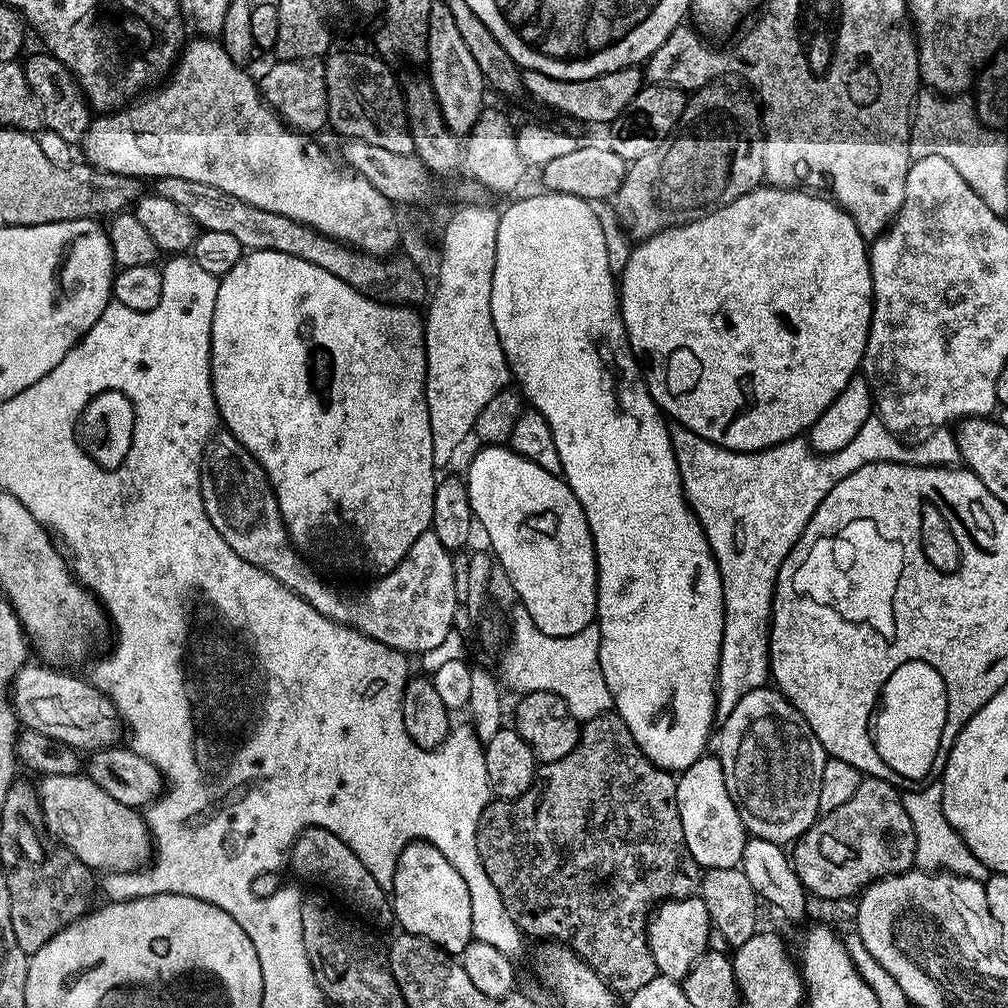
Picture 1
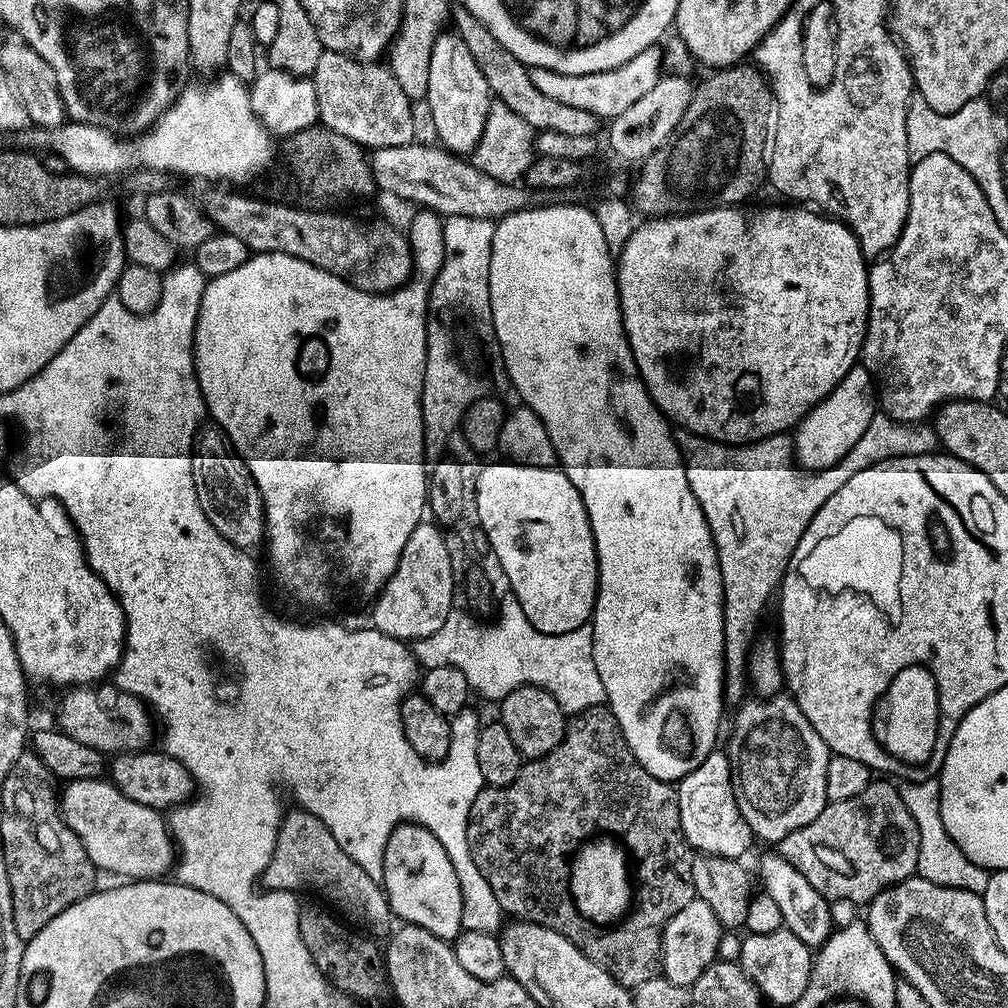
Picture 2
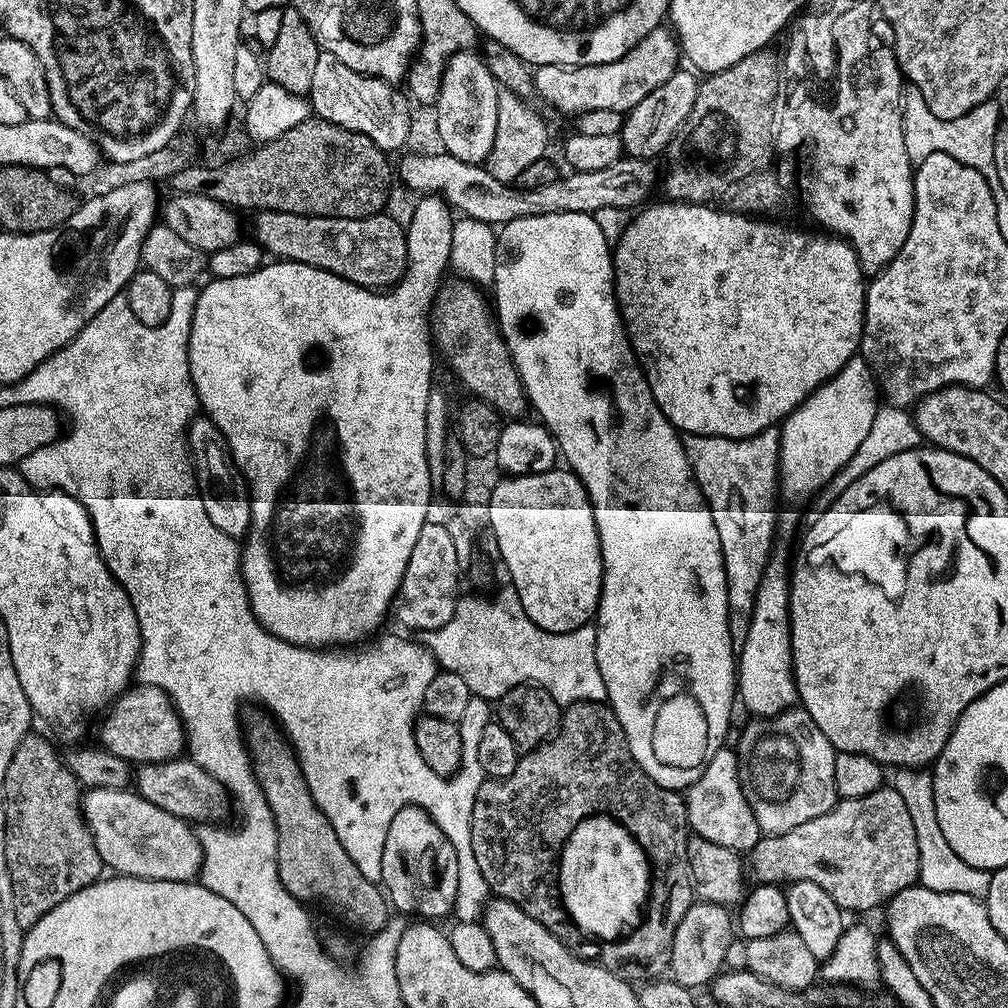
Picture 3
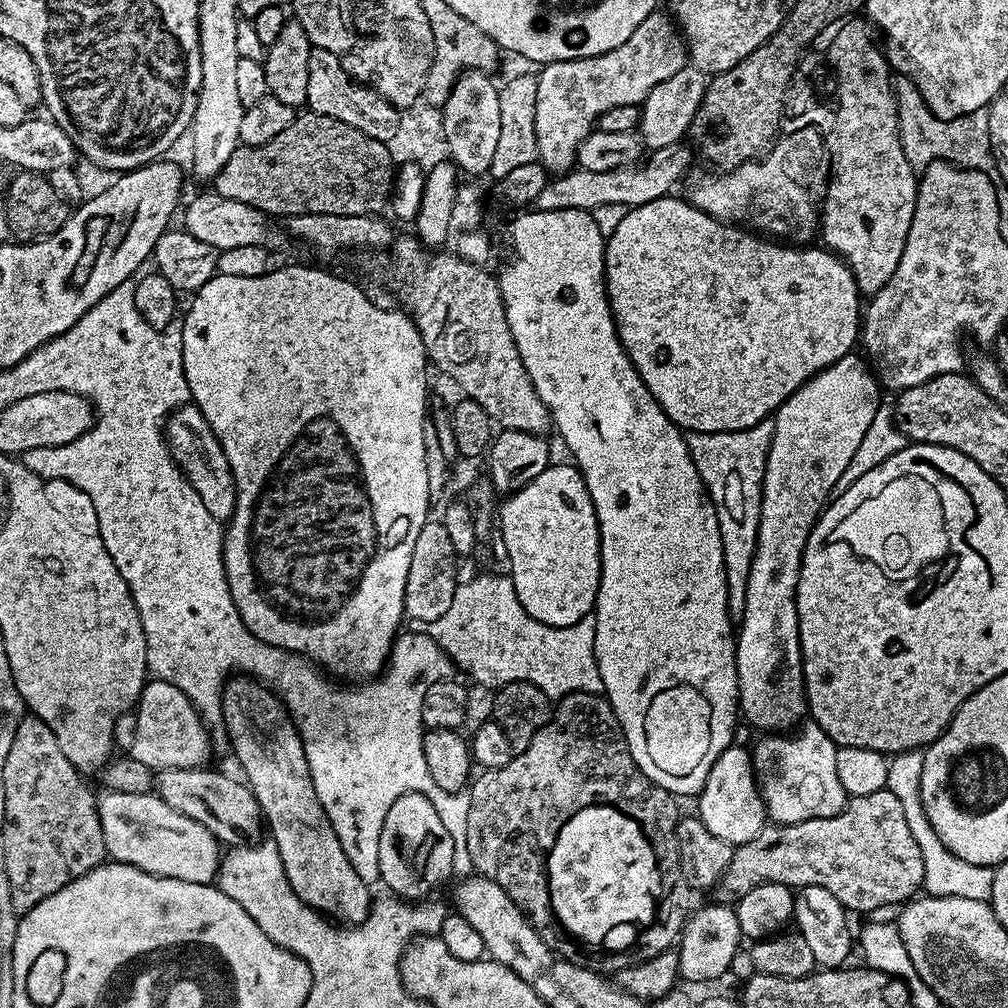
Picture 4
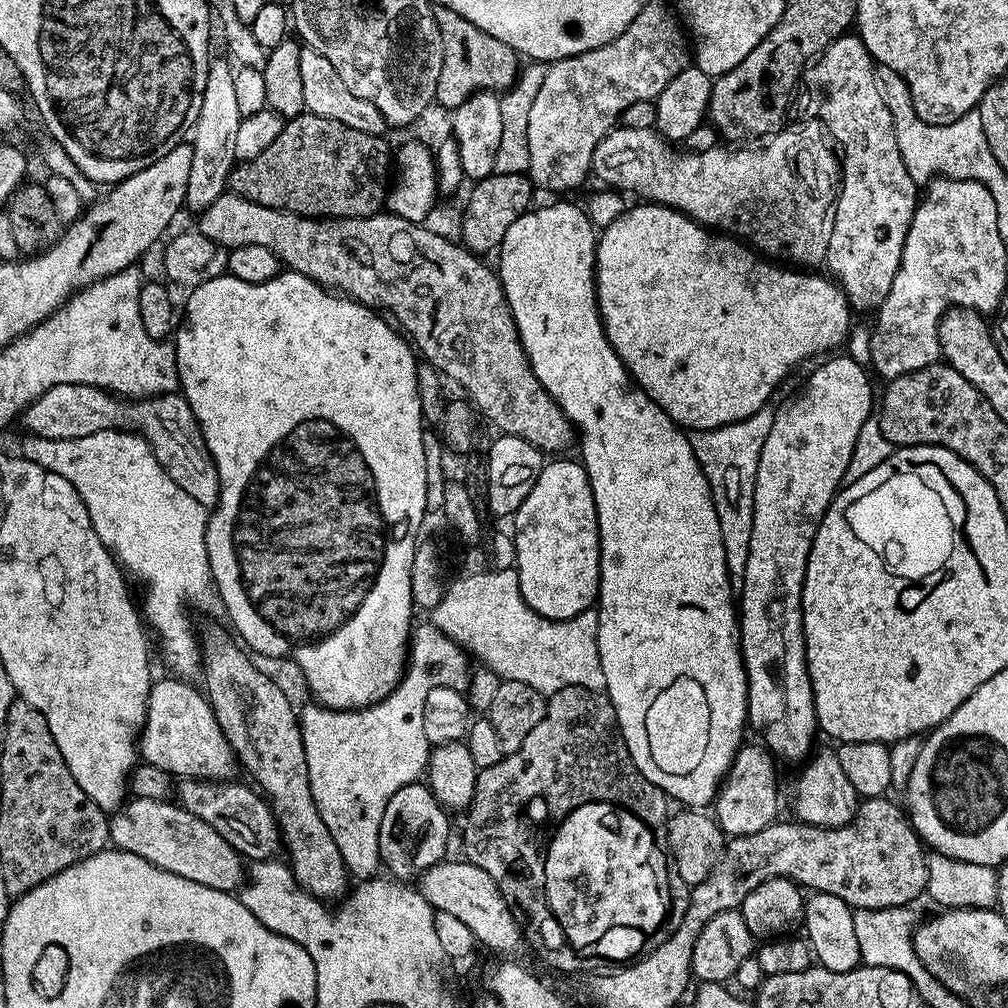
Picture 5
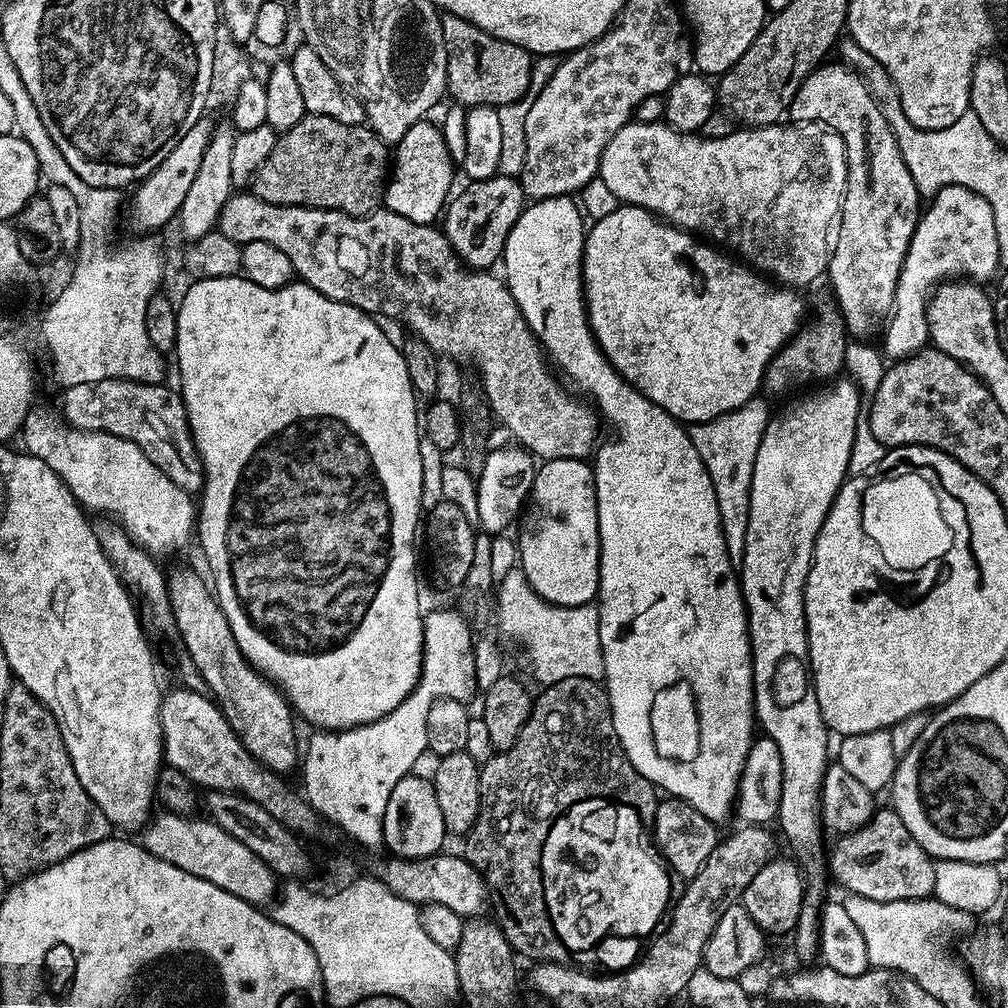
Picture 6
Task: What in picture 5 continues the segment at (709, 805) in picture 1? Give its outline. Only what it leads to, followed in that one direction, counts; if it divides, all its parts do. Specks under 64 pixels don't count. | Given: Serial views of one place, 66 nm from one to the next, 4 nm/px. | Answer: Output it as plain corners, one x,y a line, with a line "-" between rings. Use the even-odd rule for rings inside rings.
747,744
737,748
736,757
728,767
728,775
724,777
714,801
714,819
728,838
758,834
758,830
766,830
766,826
778,820
776,811
780,808
780,792
776,789
777,761
767,747
755,748

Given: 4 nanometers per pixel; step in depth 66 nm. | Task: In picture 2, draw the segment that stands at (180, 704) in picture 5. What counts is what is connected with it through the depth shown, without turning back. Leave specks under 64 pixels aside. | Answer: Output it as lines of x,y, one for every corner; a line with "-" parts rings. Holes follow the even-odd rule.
111,683
73,687
65,691
58,702
64,705
64,722
58,726
59,730
85,746
105,754
123,754
143,752
151,745
148,743
152,740
153,713
149,705

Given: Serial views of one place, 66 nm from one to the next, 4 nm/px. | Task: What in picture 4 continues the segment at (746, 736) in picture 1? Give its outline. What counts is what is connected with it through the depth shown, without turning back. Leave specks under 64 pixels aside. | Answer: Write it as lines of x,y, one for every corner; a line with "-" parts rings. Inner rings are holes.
814,722
801,723
788,735
761,737
756,745
751,745
750,751
767,819
773,824
797,824
810,818
839,816
850,797
842,790
842,782
838,782
834,763
837,744

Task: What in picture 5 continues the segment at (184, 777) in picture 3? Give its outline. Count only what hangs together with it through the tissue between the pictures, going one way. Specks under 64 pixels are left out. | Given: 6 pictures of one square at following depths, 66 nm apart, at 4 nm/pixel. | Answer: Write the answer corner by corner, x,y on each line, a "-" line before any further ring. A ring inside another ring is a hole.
181,779
175,785
174,796
180,807
194,814
194,818
202,818
206,826
218,830
218,834
222,834
222,838
226,838
226,842
230,842
230,846
235,848
241,857
252,862
271,860
277,855
276,851
279,853
282,848
282,837
276,821
276,813
255,787
247,783
246,785
236,783
235,779

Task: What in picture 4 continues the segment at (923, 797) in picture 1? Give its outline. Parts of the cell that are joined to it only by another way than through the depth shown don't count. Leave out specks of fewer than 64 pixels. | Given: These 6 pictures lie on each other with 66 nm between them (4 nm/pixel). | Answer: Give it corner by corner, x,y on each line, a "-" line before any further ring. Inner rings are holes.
923,751
897,752
889,759
886,774
886,788
892,791
894,798
898,798
898,802
902,802
902,810
906,814
910,834
914,834
914,842
918,842
918,850
922,850
923,891
930,896
991,901
995,871
986,866
978,866
974,862
966,862
966,858
958,858
958,854
951,852
942,842
942,838
934,834
934,826
930,826
930,818
926,818
926,810
922,806
920,793
923,761

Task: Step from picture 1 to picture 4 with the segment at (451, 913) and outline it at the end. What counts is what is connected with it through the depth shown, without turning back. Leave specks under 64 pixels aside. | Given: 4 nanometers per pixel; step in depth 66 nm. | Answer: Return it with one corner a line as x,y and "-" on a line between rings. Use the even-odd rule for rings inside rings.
407,792
386,810
386,822
382,822
382,834
378,838
378,866
380,867
380,880
389,888
393,897
403,901
424,902
429,899
439,884
444,884
448,876
453,875
454,838
450,838
450,830
438,818
438,810
434,810
434,802
417,792

